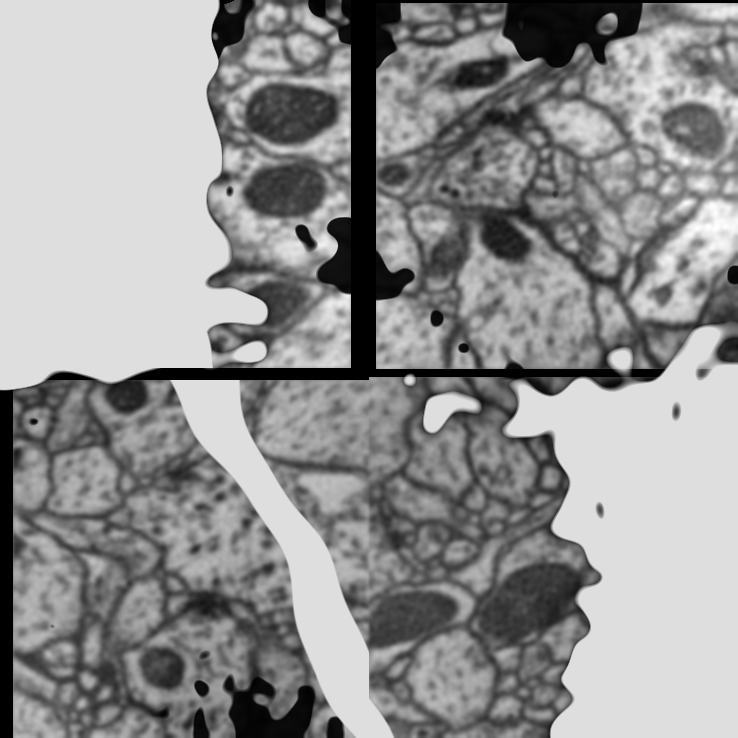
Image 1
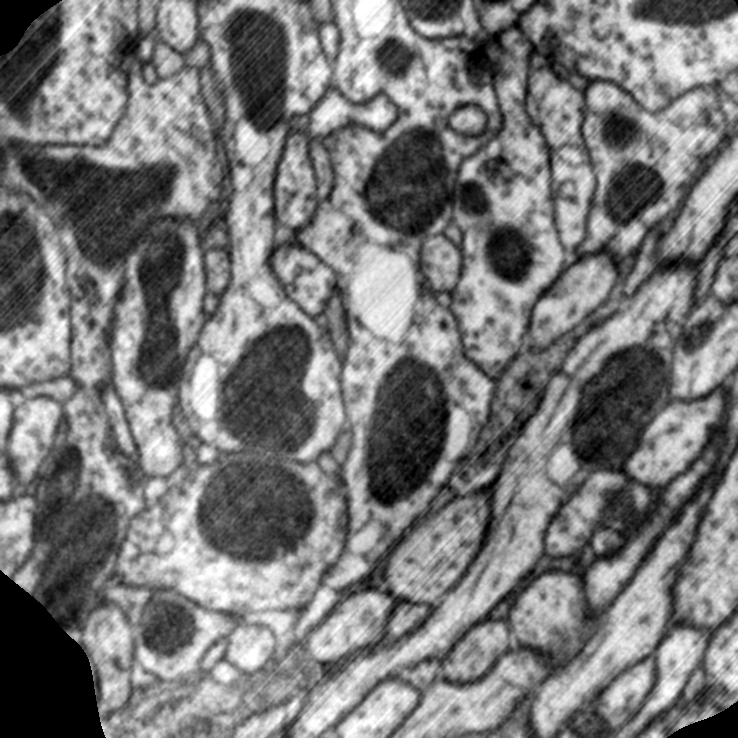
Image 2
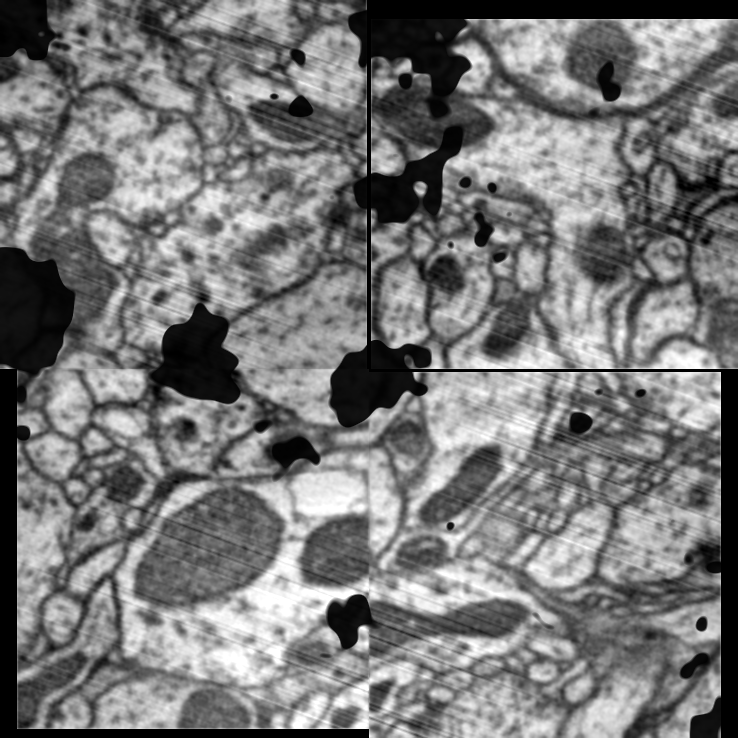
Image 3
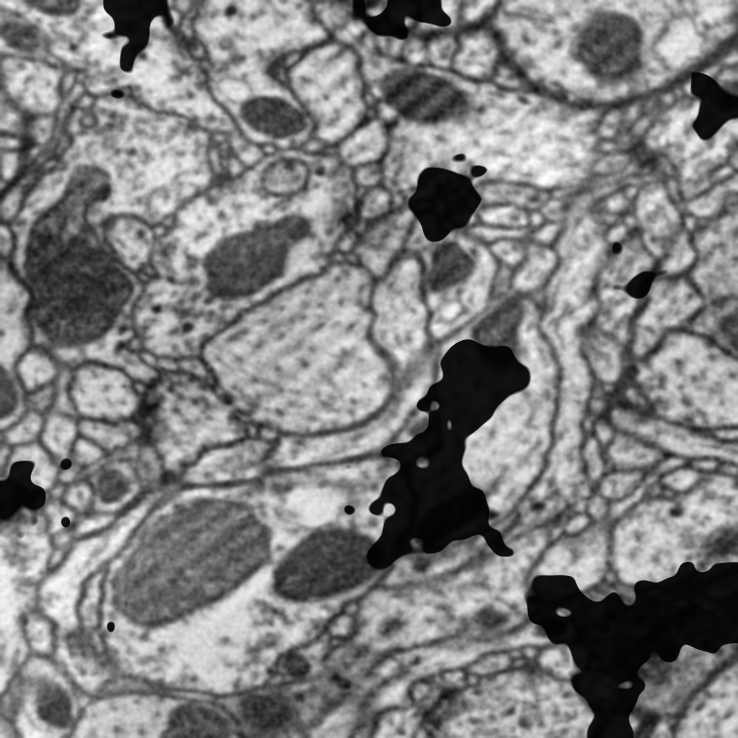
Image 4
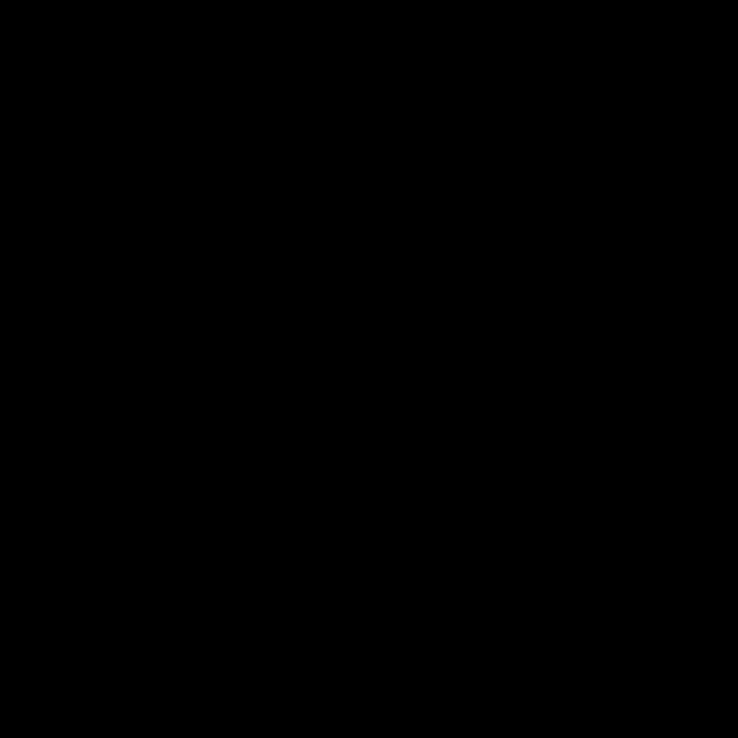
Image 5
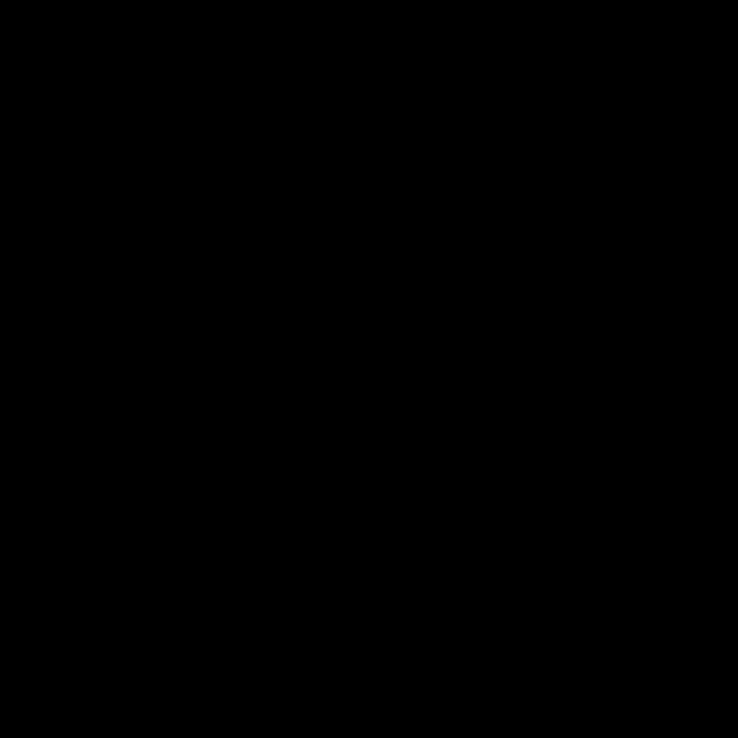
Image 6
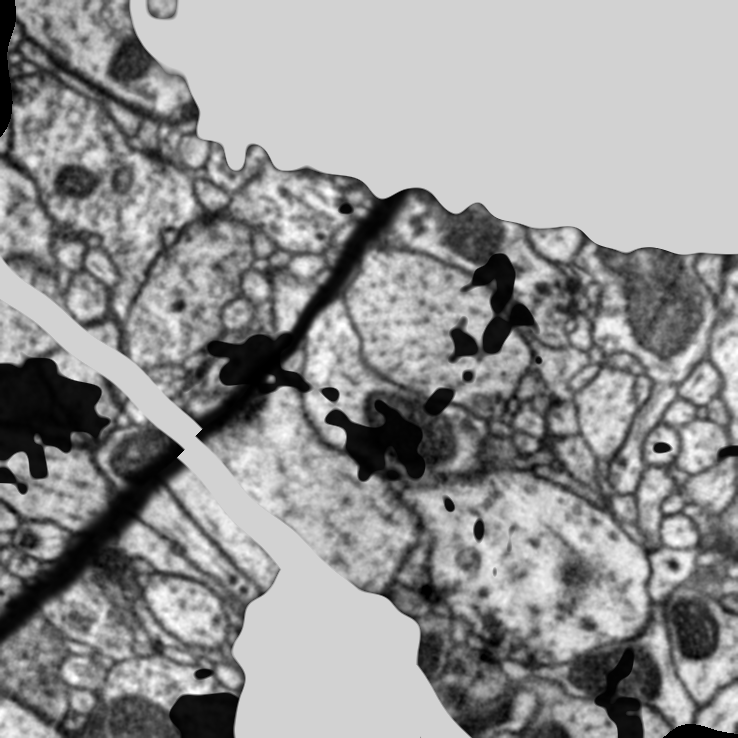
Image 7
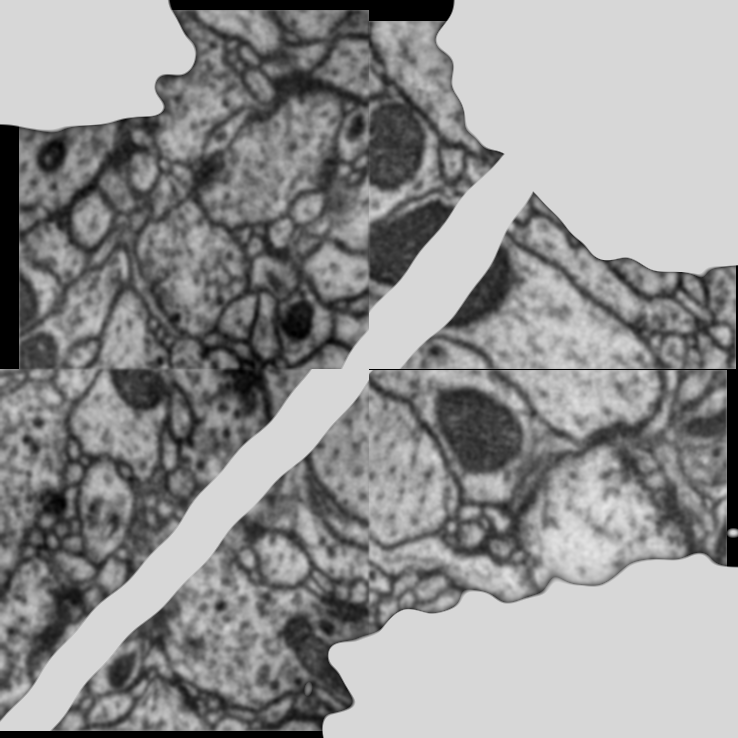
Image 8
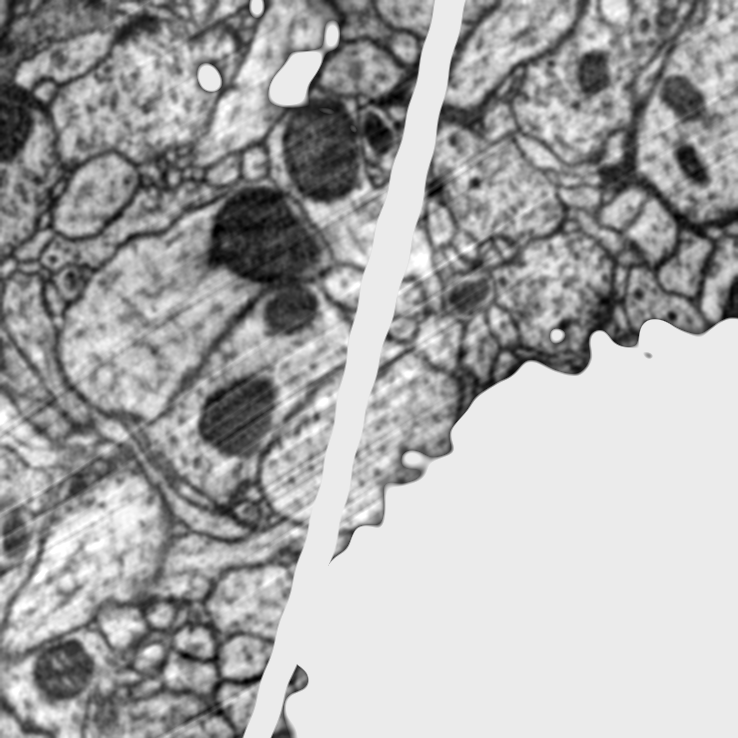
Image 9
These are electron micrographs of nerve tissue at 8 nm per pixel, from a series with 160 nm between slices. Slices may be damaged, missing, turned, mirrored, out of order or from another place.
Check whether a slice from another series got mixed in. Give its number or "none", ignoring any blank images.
2

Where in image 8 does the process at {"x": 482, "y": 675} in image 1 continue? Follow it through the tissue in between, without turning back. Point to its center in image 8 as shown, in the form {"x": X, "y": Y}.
{"x": 121, "y": 415}

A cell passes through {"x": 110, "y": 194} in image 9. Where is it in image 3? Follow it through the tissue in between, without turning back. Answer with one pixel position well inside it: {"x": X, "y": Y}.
{"x": 567, "y": 559}

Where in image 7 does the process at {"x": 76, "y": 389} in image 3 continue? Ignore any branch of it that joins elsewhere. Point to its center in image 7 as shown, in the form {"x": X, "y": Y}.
{"x": 656, "y": 483}

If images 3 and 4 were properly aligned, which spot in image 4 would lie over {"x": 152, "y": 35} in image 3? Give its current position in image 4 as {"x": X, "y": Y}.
{"x": 155, "y": 35}

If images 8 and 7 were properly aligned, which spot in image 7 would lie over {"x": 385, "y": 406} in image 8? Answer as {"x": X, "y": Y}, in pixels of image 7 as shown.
{"x": 381, "y": 350}

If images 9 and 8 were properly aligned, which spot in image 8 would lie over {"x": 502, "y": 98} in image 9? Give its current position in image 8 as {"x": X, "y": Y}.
{"x": 255, "y": 78}

